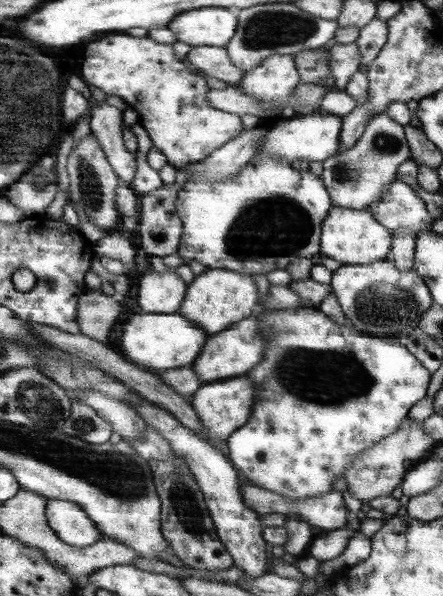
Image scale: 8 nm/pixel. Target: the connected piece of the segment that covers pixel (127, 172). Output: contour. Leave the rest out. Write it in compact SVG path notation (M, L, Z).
M96 103L93 105L91 124L93 132L98 135L110 162L114 165L121 182L133 187L132 181L136 174L136 158L128 152L122 133L123 112L120 108L108 104Z

